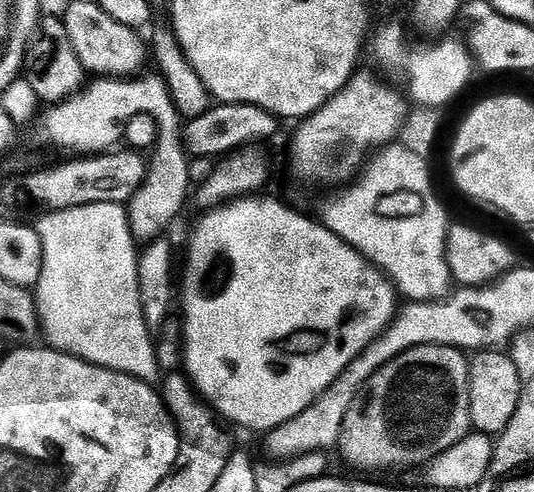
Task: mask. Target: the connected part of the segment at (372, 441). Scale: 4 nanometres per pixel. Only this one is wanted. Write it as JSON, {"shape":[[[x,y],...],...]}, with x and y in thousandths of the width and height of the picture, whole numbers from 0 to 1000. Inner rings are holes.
{"shape":[[[785,701],[779,709],[758,713],[727,742],[717,742],[713,754],[695,764],[661,827],[654,827],[654,843],[646,843],[631,921],[672,953],[743,953],[758,945],[785,943],[790,947],[801,933],[841,917],[841,909],[871,892],[884,872],[878,734],[869,711],[848,709],[841,701]]]}

